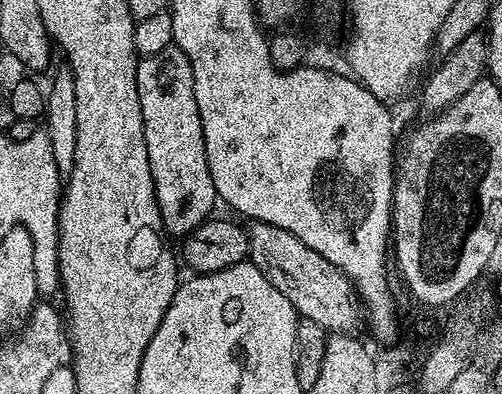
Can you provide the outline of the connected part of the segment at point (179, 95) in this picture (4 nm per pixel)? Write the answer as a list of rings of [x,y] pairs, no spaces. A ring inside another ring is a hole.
[[[167,49],[139,58],[138,96],[142,120],[146,126],[148,165],[167,236],[191,235],[201,223],[211,218],[216,204],[208,157],[204,149],[204,133],[200,125],[200,109],[196,109],[196,89],[192,65],[177,49]]]

